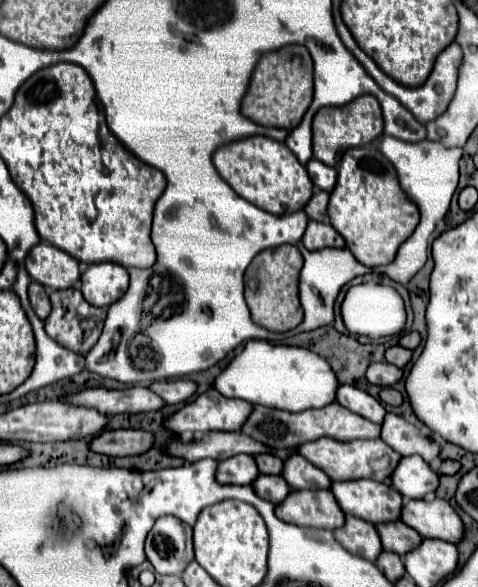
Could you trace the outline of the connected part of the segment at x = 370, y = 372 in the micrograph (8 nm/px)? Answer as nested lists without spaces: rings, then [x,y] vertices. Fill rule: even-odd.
[[[373,363],[367,369],[367,379],[373,385],[381,385],[381,387],[391,387],[395,385],[399,379],[403,377],[403,371],[395,365],[389,363]]]

